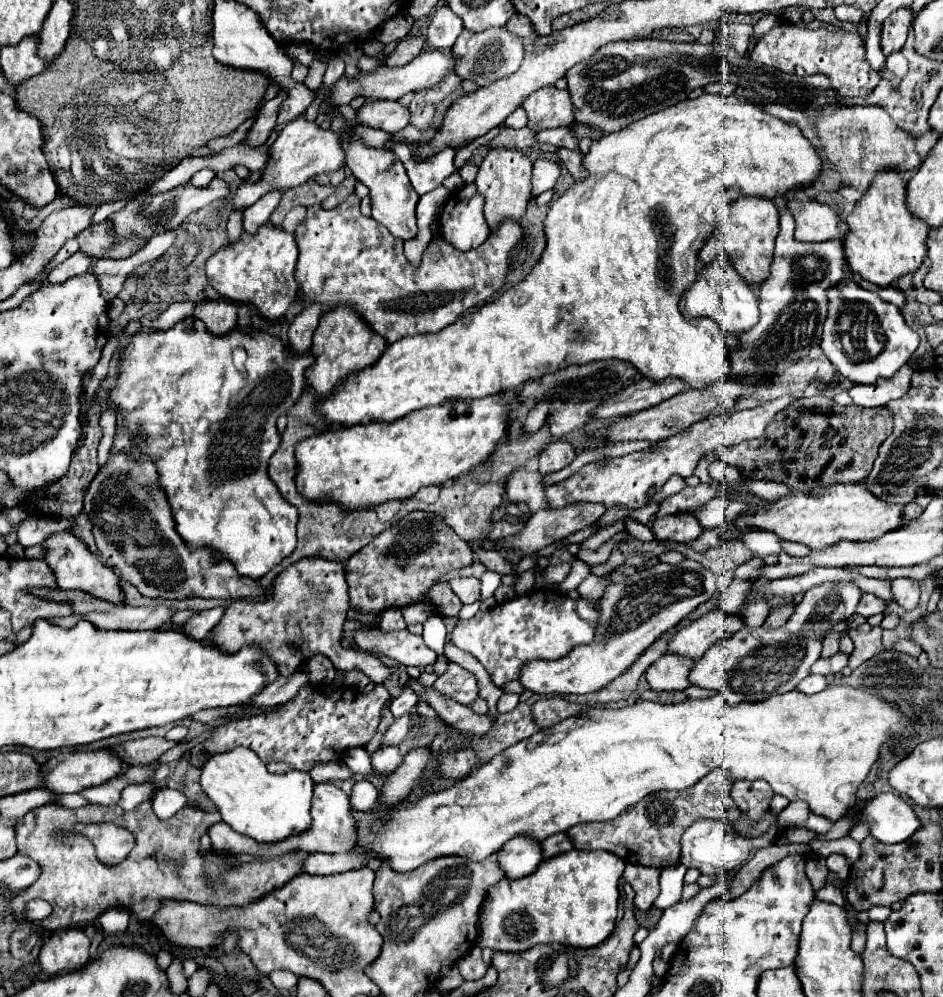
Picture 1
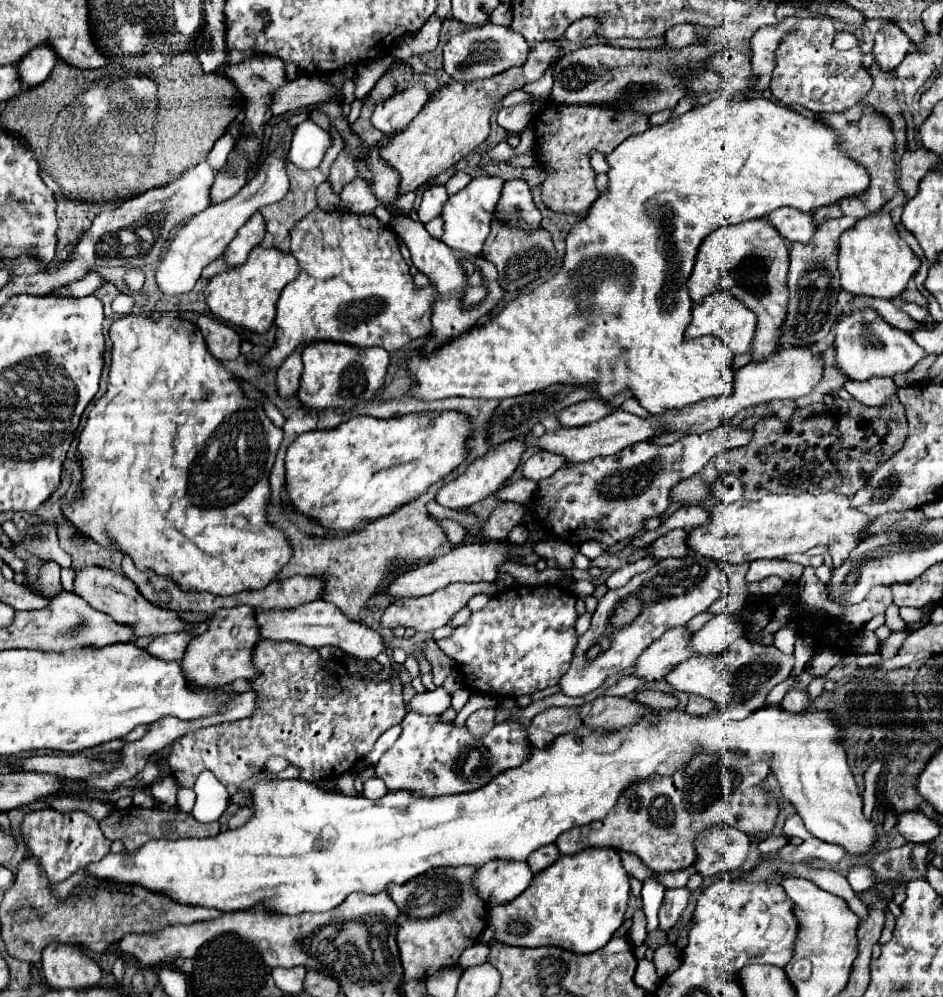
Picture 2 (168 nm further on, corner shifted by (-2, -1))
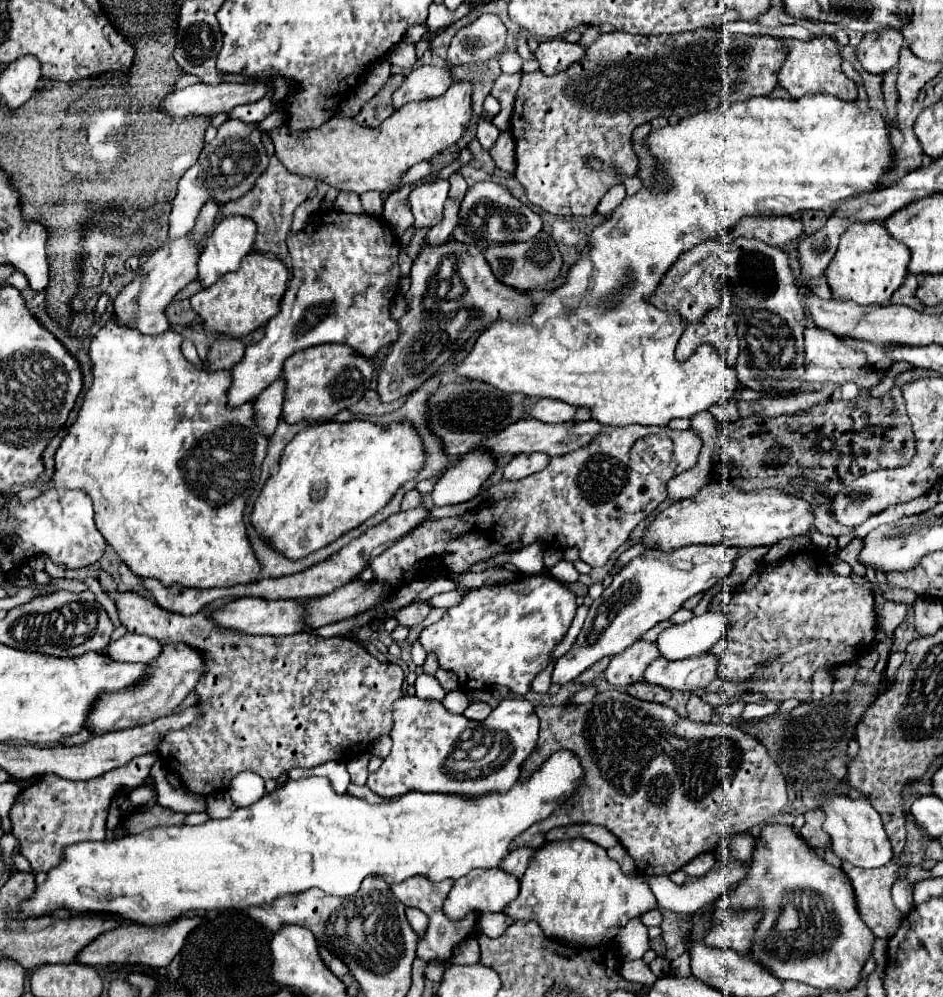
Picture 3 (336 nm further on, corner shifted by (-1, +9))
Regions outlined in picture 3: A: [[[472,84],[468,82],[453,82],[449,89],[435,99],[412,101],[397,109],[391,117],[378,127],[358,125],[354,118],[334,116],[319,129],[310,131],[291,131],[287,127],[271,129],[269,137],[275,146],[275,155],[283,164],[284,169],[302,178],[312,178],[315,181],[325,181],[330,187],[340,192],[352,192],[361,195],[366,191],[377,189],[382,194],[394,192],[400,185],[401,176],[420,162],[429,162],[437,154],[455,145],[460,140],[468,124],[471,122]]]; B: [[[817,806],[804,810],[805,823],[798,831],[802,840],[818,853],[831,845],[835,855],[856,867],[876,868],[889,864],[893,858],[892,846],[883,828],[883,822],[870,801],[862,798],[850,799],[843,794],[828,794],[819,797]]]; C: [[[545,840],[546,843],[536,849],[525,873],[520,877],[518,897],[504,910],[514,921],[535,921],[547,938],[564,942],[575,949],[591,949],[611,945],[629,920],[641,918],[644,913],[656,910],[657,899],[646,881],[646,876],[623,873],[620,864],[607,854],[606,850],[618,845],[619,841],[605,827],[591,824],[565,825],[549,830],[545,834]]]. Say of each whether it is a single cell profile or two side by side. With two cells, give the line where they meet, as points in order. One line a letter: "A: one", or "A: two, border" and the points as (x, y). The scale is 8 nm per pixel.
A: one
B: two, border (817, 805), (823, 813), (824, 820), (821, 826), (828, 835), (830, 843)
C: two, border (546, 842), (579, 837), (591, 840), (606, 849)

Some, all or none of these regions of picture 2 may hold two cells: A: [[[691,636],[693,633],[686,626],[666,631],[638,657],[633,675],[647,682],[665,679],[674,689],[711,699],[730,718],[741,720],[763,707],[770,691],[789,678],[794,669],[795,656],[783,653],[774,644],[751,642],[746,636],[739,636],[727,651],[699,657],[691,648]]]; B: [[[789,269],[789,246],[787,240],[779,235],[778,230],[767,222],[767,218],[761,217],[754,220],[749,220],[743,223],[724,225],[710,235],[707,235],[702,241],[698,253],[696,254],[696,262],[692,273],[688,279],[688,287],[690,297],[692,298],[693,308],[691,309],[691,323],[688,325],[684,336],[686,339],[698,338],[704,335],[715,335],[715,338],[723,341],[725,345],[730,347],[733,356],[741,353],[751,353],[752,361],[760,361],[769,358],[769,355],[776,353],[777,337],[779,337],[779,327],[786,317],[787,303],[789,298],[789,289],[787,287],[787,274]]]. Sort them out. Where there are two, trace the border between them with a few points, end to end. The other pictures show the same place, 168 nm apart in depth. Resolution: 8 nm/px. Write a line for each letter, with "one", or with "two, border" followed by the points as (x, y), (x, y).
A: two, border (695, 656), (688, 657), (680, 662), (665, 678)
B: two, border (693, 304), (701, 301), (714, 289), (722, 289), (740, 300), (756, 318), (750, 352)

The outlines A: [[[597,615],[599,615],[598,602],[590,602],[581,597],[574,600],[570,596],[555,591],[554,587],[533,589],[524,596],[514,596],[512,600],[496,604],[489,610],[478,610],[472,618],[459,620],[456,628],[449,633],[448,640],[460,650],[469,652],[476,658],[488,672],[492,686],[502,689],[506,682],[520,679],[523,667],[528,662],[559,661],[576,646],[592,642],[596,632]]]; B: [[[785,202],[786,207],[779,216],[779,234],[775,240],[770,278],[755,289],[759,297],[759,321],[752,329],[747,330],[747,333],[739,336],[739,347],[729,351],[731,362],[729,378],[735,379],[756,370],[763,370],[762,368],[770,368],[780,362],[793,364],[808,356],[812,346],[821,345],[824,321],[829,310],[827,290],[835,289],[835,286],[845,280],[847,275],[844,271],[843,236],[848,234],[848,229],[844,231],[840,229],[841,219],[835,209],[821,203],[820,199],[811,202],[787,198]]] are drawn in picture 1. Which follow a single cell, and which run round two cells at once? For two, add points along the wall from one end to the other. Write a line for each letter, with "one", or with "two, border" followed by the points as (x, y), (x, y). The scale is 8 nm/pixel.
A: one
B: two, border (786, 206), (794, 223), (793, 235), (798, 240), (818, 242), (834, 237), (842, 239)

